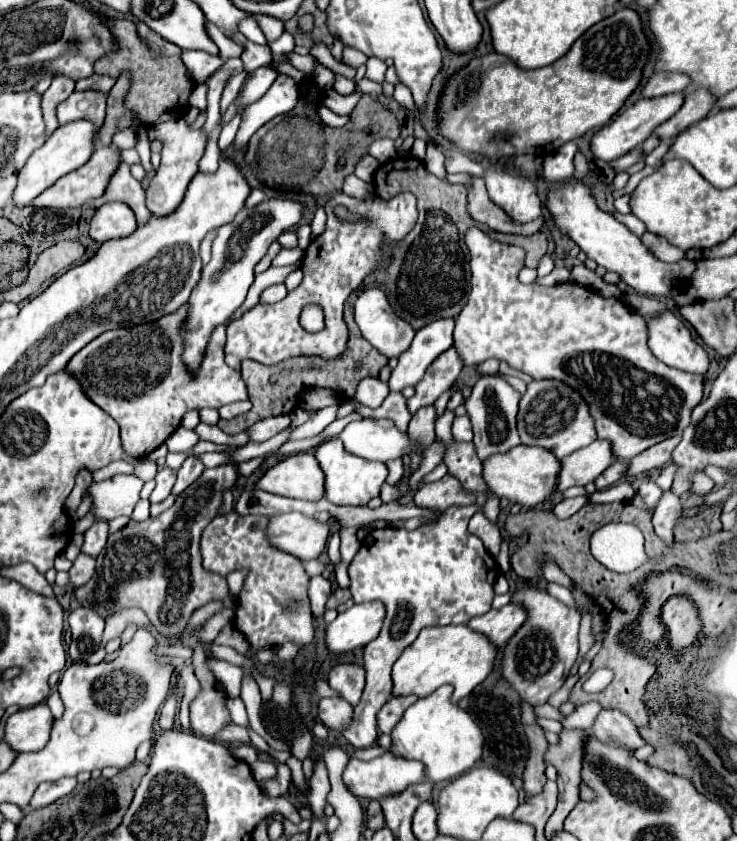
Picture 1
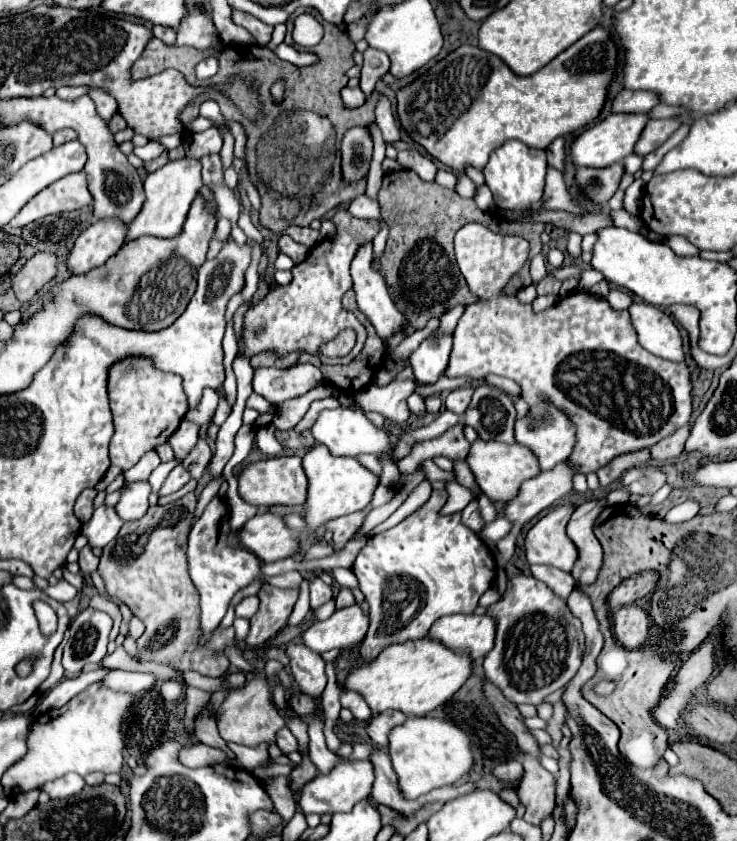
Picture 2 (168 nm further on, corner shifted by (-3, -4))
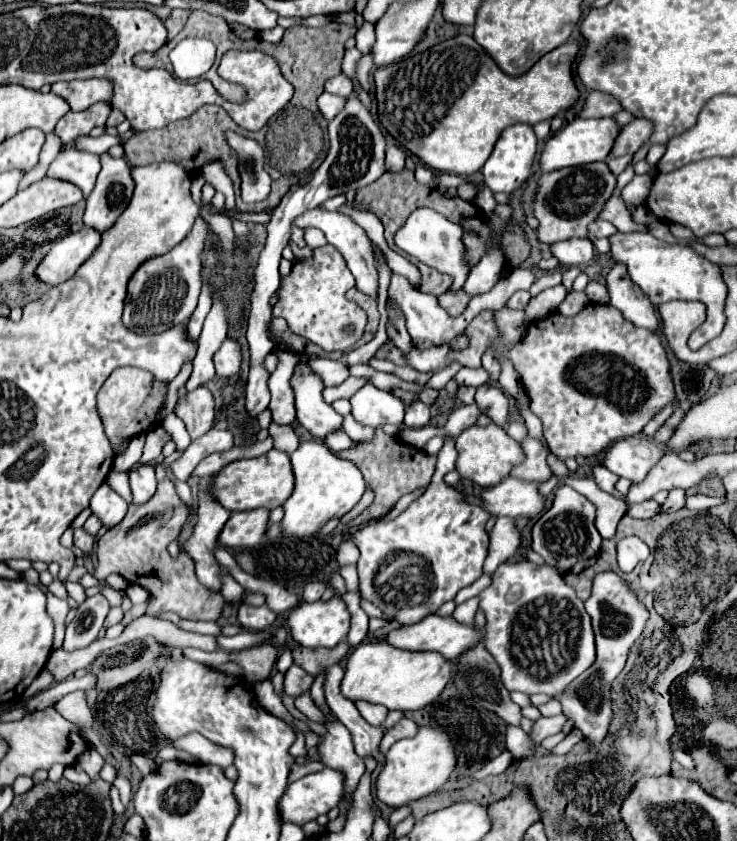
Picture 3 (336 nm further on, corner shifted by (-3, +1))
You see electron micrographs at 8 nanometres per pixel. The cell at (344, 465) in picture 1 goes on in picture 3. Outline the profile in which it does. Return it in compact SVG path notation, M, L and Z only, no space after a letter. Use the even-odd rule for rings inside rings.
M306 441L290 455L296 487L290 499L284 503L282 531L284 535L306 537L322 529L322 525L332 517L342 517L348 513L362 497L366 483L362 473L348 461L334 455L322 441Z

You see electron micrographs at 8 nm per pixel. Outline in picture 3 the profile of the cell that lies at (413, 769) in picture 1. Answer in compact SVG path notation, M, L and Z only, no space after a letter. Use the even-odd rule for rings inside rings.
M324 767L318 773L306 775L294 781L280 801L284 821L304 825L318 815L336 807L344 795L344 773L332 767Z

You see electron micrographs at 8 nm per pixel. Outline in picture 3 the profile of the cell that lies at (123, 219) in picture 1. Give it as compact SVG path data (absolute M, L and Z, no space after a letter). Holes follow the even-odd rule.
M82 227L80 231L60 239L42 259L36 275L50 285L68 281L74 275L74 271L98 249L100 237L100 231L92 227Z

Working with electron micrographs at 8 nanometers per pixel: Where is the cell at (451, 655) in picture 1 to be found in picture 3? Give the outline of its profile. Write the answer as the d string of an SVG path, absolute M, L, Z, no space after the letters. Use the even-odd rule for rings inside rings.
M386 641L360 643L346 659L342 695L346 699L364 699L386 709L416 711L432 703L452 679L452 665L436 651L398 649Z

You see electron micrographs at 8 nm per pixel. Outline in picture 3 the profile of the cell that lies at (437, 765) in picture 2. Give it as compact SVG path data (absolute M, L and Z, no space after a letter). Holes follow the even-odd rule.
M418 727L414 737L396 741L386 753L386 763L378 775L378 799L390 807L402 807L428 793L438 791L456 767L456 751L452 737L434 727Z

